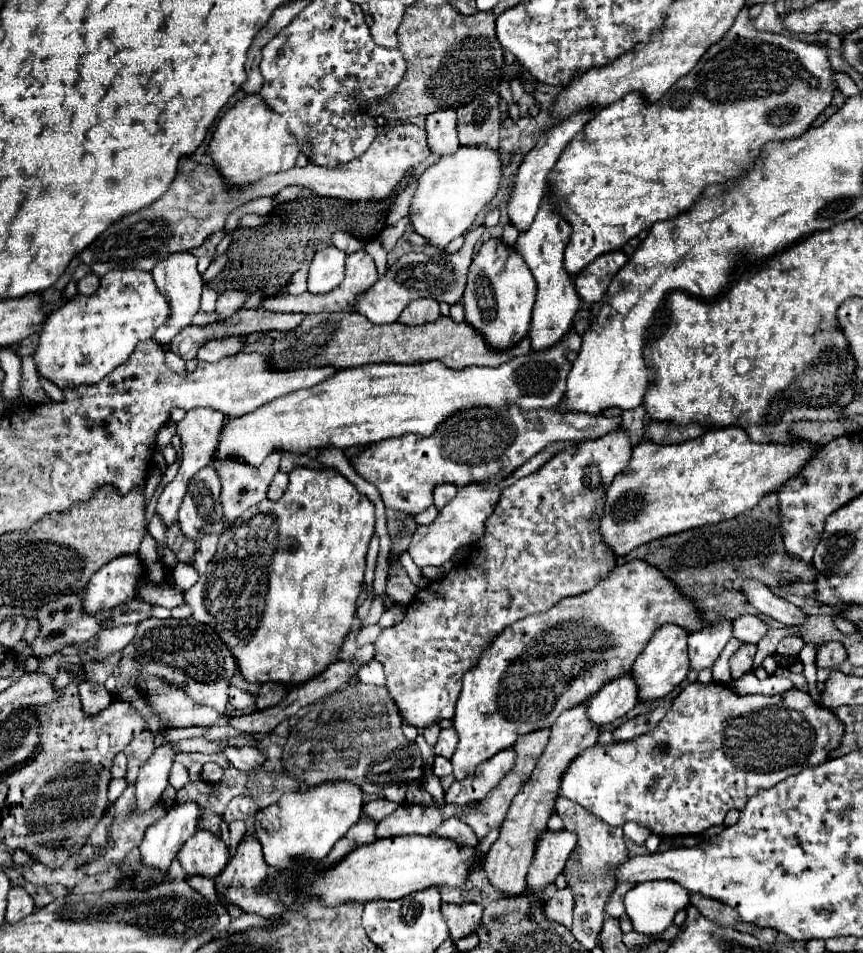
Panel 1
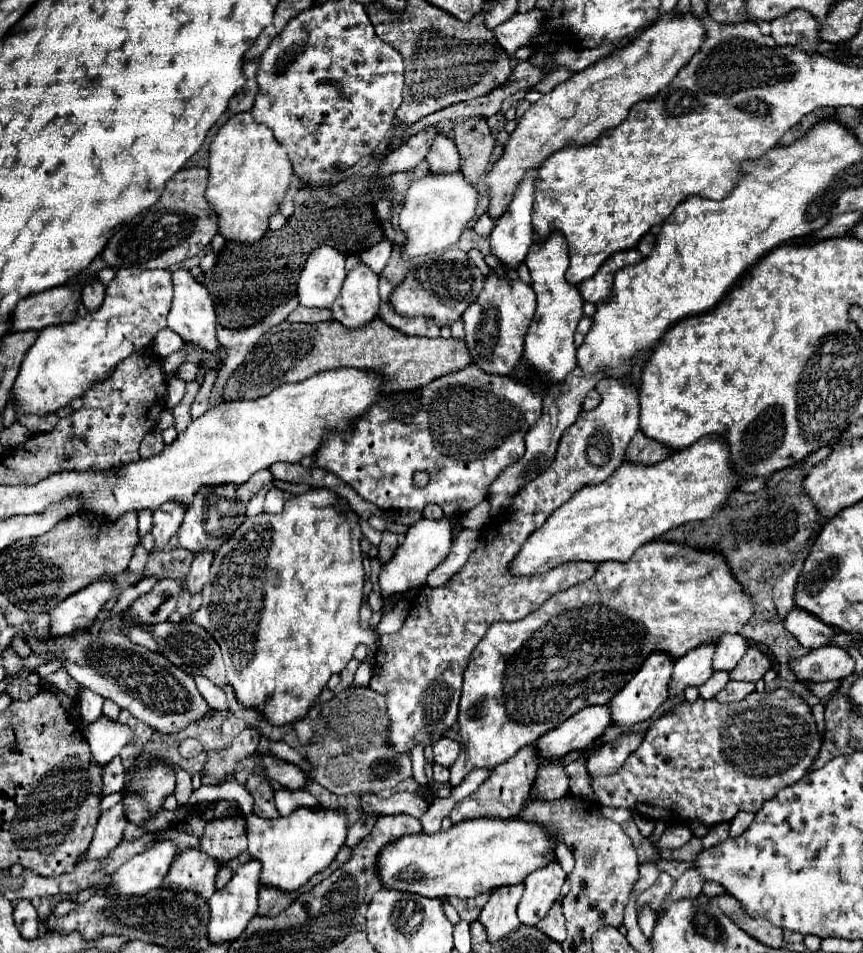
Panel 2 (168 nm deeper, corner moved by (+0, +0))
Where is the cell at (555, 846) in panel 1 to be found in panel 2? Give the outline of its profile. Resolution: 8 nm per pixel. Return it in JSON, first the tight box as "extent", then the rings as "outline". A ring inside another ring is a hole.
{"extent":[518,863,566,925],"outline":[[[550,863],[526,877],[524,897],[518,903],[518,919],[522,925],[536,925],[542,921],[560,897],[560,887],[566,873],[558,863]]]}

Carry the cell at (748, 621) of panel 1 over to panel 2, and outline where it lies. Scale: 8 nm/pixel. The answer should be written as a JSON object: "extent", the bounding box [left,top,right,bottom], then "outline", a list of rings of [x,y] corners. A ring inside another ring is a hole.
{"extent":[712,635,748,671],"outline":[[[724,635],[722,641],[716,647],[714,661],[712,661],[712,671],[732,671],[738,659],[746,653],[748,641],[742,635]]]}

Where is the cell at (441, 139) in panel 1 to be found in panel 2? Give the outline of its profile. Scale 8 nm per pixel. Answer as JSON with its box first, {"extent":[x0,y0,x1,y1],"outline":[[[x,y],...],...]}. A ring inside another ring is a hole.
{"extent":[426,135,460,173],"outline":[[[438,135],[430,147],[430,153],[426,155],[426,161],[430,165],[432,173],[448,173],[460,169],[460,157],[456,151],[456,145],[452,139]]]}

